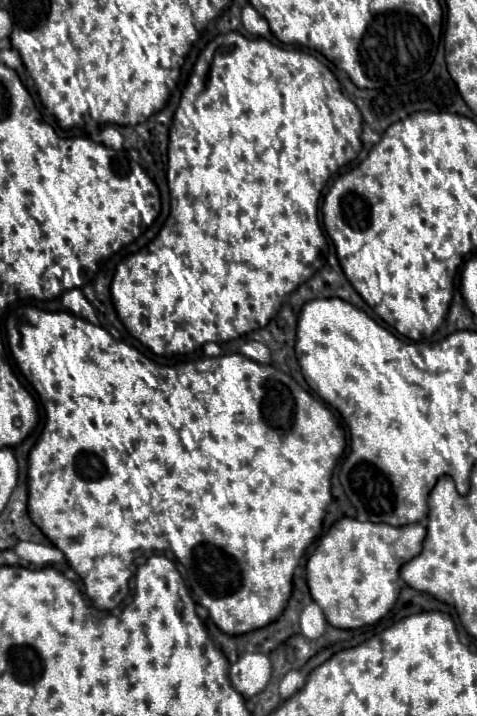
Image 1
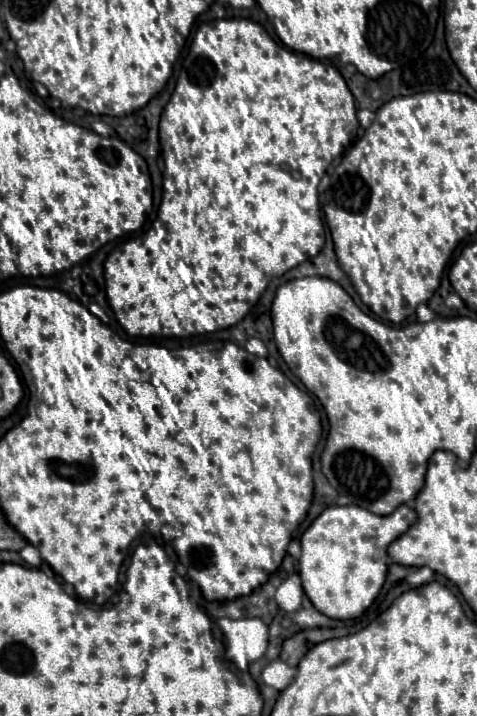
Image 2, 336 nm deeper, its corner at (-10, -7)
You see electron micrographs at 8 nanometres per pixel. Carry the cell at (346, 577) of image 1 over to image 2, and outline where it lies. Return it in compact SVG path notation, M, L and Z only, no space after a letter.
M357 505L327 507L301 535L299 577L305 595L323 615L333 619L359 617L379 595L387 573L387 543L415 523L415 511L399 505L389 515L375 515Z

